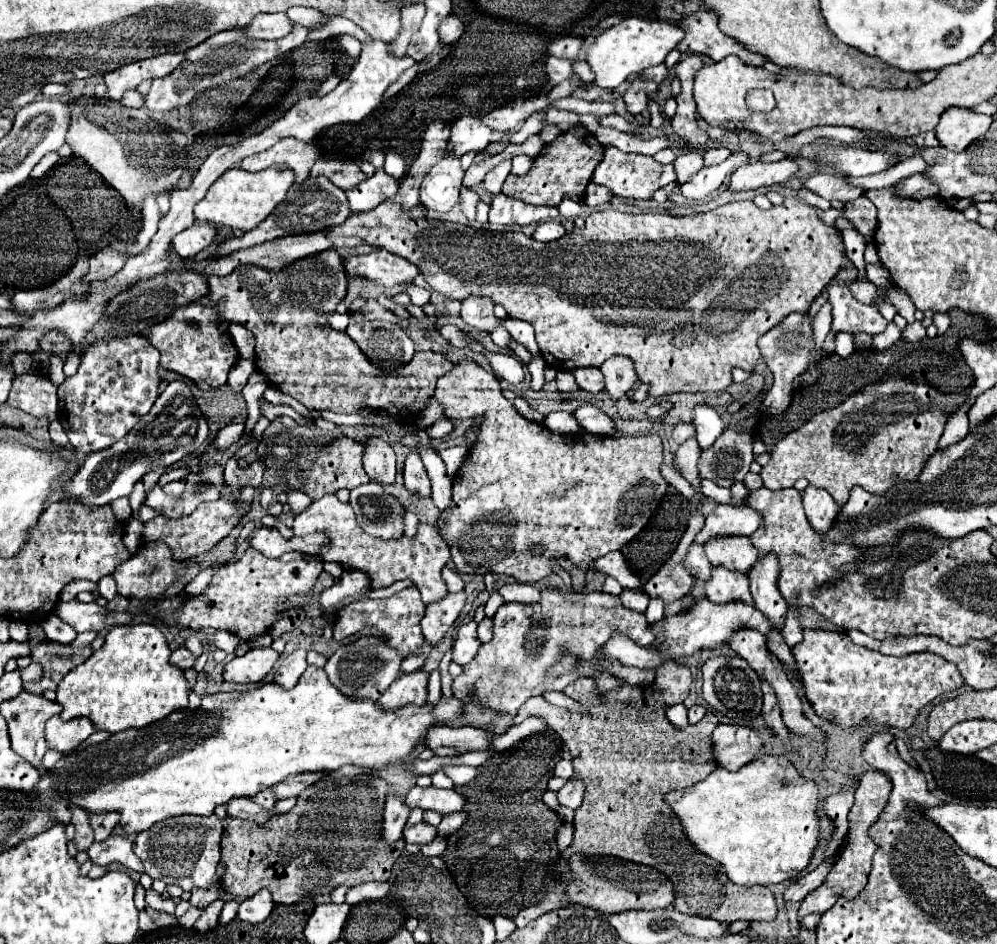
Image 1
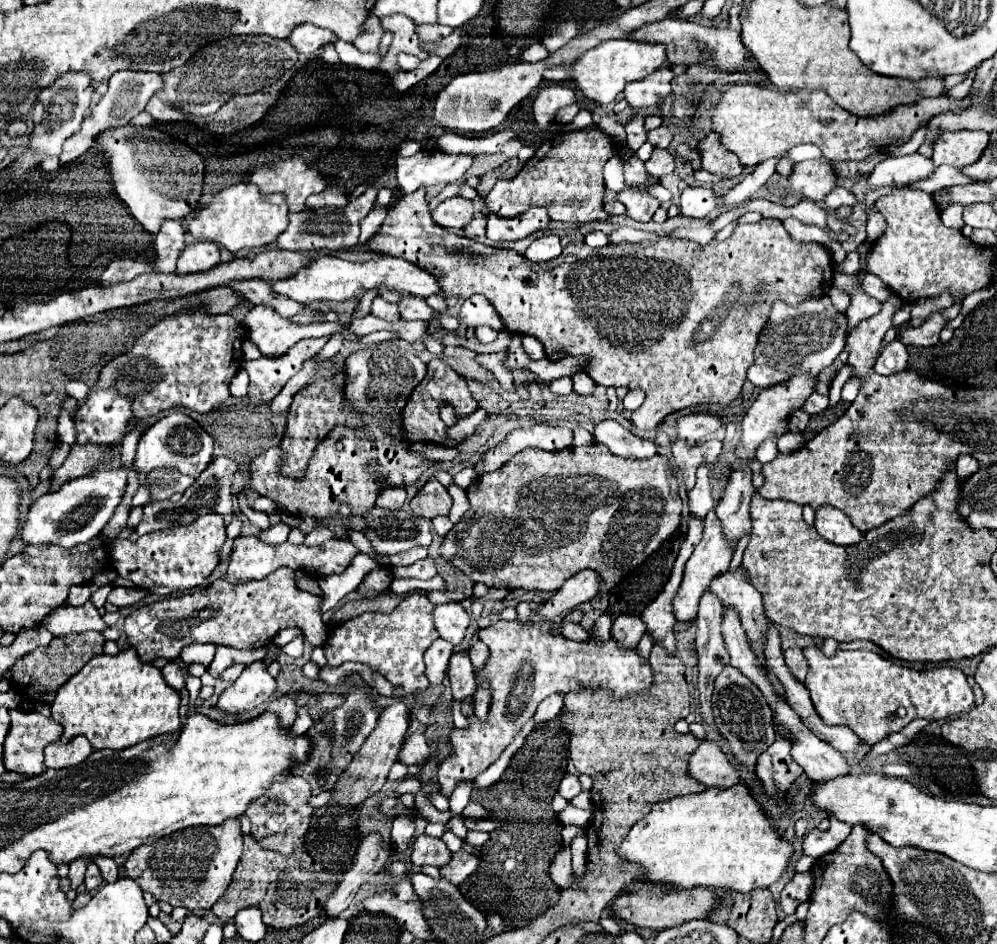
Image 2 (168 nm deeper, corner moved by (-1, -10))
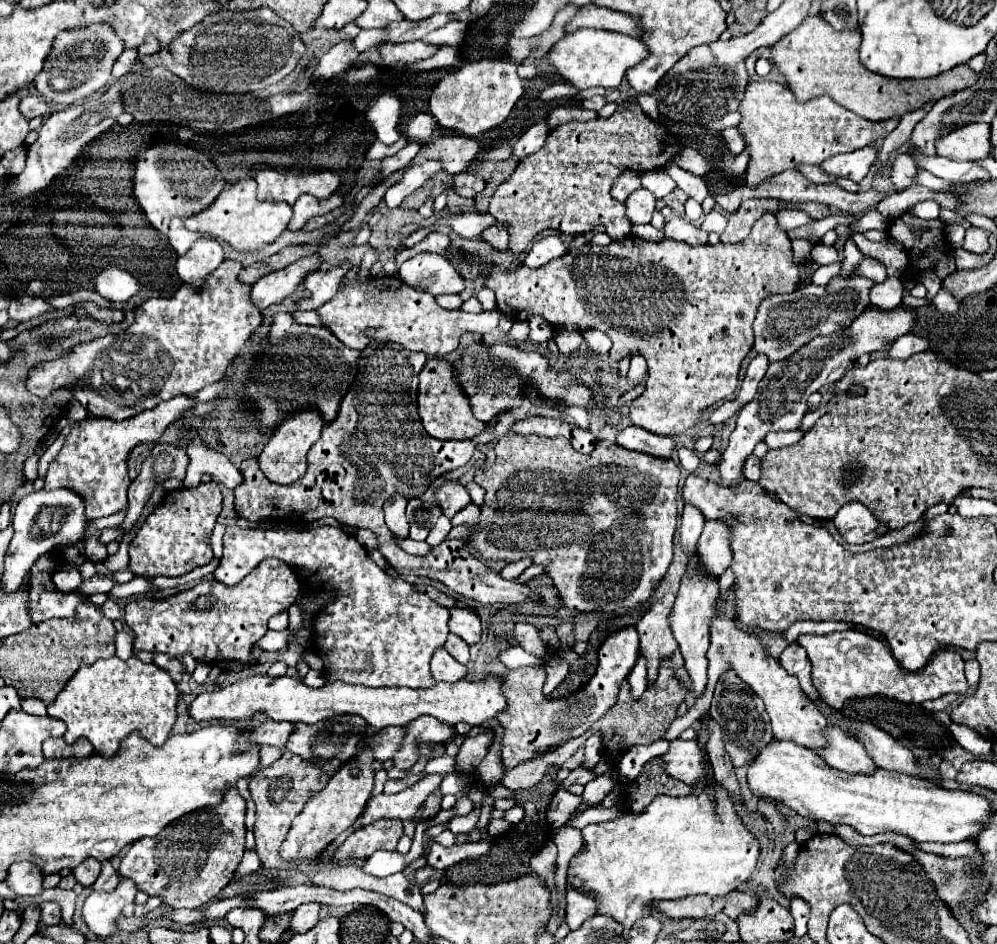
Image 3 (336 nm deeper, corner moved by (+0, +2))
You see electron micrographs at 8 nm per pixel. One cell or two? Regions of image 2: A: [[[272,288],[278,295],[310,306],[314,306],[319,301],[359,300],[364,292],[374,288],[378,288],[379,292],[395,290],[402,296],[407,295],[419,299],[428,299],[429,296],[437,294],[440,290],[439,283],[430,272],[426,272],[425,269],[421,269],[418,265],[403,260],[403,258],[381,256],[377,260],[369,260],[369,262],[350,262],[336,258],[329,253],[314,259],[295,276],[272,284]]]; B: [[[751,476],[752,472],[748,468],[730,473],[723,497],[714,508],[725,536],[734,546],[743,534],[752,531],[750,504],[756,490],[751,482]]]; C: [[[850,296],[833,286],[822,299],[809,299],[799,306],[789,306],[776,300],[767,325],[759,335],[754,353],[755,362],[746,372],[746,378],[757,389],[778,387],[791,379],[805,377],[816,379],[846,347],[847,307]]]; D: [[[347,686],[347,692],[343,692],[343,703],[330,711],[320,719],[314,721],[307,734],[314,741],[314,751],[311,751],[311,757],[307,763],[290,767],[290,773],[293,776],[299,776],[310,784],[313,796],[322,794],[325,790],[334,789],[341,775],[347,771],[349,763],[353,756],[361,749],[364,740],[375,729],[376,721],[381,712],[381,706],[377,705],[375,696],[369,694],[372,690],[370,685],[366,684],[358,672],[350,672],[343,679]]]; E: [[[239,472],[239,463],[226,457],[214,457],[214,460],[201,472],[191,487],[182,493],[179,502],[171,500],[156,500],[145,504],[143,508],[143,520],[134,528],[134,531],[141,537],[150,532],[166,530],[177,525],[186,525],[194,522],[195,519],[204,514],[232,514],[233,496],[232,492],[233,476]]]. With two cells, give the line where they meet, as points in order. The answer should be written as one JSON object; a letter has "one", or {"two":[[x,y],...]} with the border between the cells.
{"A":"one","B":"one","C":{"two":[[828,294],[835,310],[845,315]]},"D":"one","E":"one"}

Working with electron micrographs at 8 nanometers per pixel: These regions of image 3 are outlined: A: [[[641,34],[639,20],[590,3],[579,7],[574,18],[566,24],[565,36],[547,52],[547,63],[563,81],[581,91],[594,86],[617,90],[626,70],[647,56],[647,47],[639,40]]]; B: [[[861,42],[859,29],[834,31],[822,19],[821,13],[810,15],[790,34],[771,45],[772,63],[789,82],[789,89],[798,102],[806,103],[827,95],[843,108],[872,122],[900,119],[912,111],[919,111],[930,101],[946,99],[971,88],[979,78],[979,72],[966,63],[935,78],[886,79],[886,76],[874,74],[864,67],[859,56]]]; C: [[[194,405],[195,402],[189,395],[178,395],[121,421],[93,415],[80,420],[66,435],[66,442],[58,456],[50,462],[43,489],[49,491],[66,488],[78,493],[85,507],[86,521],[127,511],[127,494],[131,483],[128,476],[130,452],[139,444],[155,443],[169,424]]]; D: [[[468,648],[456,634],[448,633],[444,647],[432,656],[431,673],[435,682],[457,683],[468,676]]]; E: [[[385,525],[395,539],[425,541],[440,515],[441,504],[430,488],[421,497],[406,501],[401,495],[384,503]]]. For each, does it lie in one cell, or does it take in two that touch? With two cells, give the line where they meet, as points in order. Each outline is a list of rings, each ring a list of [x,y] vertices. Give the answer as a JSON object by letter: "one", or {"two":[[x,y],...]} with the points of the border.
{"A":{"two":[[565,33],[580,28],[599,28],[626,33],[638,38]]},"B":"one","C":"one","D":{"two":[[444,647],[452,656],[465,665]]},"E":{"two":[[407,501],[404,515],[408,521],[409,537]]}}

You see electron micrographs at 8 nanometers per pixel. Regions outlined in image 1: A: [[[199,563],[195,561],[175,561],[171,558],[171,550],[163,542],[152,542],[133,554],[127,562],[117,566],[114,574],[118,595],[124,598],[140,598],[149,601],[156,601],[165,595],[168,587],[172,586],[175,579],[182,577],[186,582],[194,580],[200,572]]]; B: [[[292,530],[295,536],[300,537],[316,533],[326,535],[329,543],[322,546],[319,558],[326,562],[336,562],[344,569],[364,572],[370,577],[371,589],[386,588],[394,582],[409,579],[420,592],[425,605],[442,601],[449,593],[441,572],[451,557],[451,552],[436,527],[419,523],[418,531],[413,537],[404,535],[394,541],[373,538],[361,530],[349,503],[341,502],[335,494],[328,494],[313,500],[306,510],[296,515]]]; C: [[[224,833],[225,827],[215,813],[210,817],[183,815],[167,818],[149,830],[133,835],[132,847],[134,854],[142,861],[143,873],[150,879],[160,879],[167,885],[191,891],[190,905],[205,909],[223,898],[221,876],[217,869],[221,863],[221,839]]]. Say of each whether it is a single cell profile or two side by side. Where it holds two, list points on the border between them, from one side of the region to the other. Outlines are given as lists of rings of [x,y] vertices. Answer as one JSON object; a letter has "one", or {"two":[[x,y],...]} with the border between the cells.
{"A":"one","B":"one","C":{"two":[[220,885],[215,884],[207,889],[193,887],[190,890]]}}

